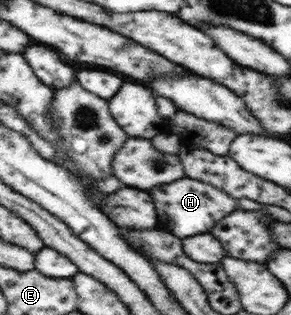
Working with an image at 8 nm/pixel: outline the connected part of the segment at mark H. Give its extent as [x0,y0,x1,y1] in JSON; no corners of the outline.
[149,177,240,237]

